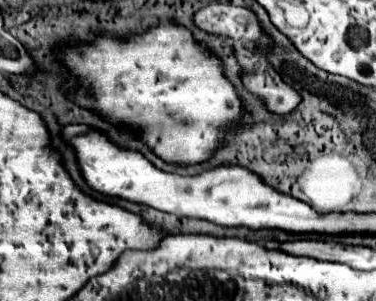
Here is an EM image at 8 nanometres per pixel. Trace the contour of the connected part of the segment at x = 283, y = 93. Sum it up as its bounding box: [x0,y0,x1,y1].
[245,69,299,115]

